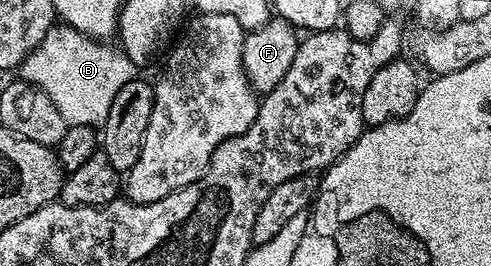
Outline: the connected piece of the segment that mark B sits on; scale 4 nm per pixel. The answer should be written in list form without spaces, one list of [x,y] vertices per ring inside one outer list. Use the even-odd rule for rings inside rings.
[[[53,26],[42,38],[42,42],[20,63],[18,69],[19,79],[38,86],[50,97],[50,102],[58,106],[58,114],[62,114],[64,121],[69,124],[103,125],[106,114],[110,114],[110,102],[114,102],[114,94],[126,86],[126,82],[137,79],[138,68],[132,63],[131,58],[124,55],[119,47],[111,43],[94,40],[78,30],[67,26]]]

